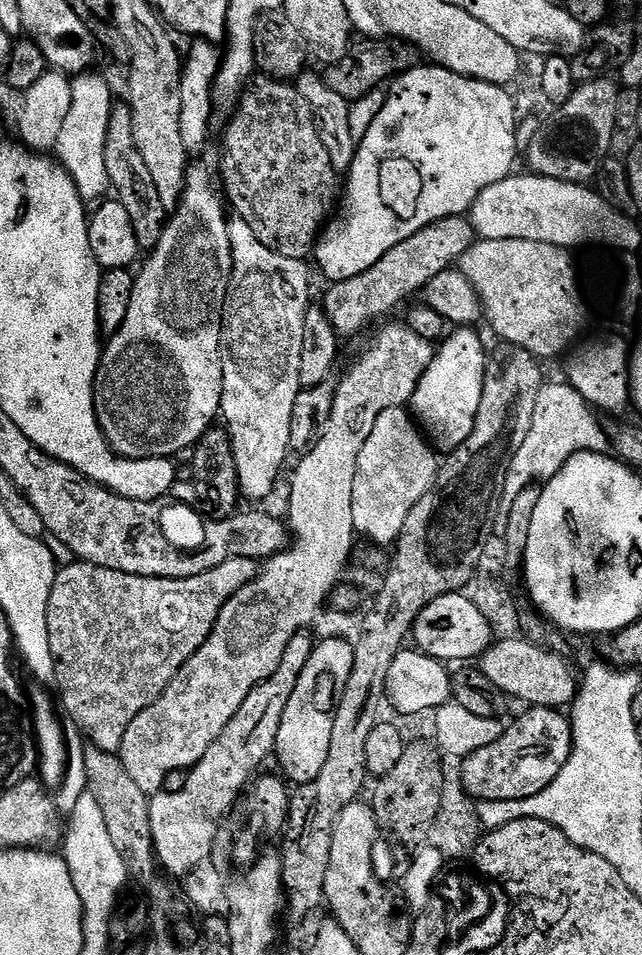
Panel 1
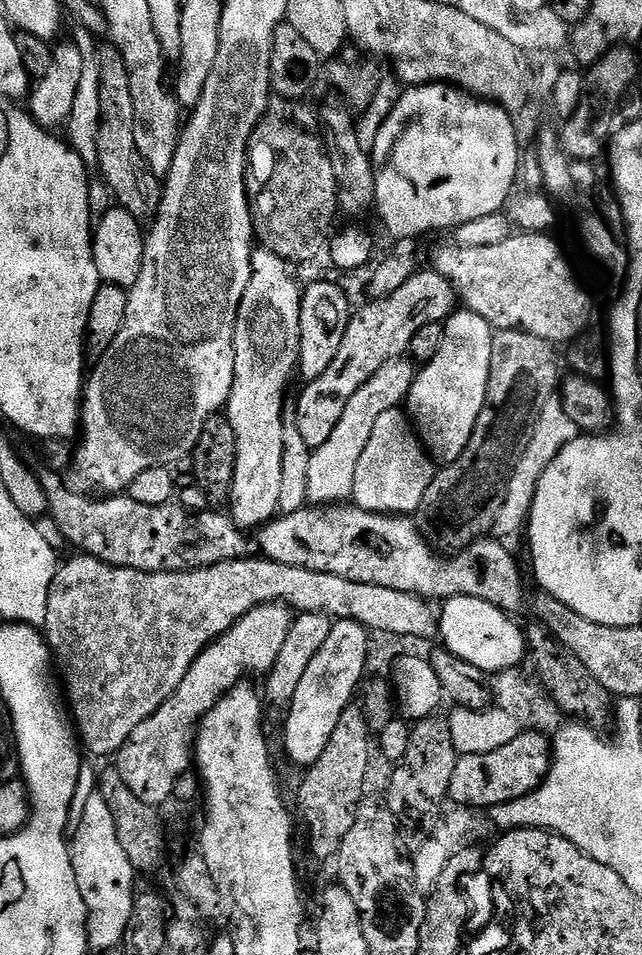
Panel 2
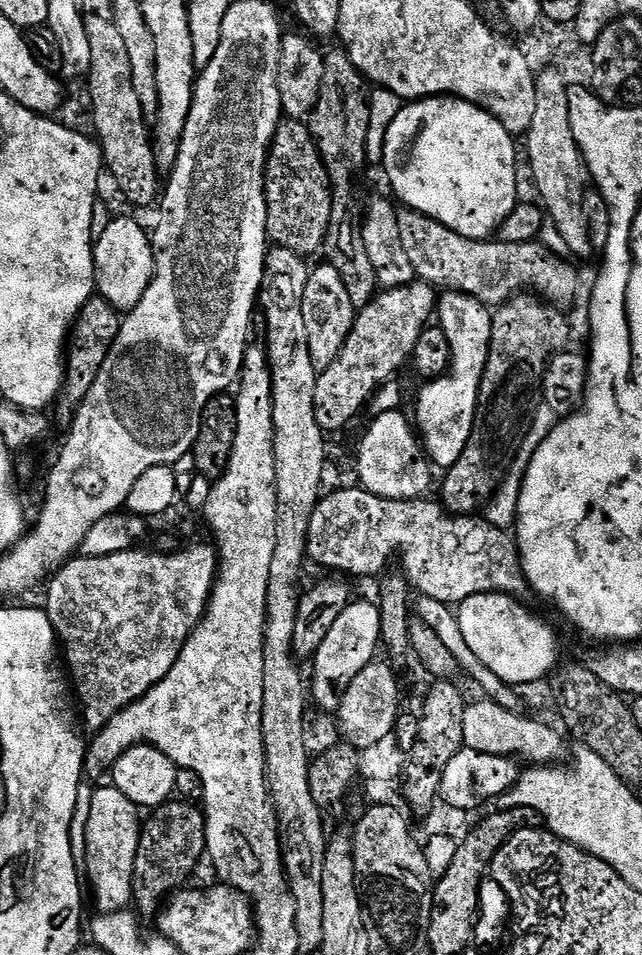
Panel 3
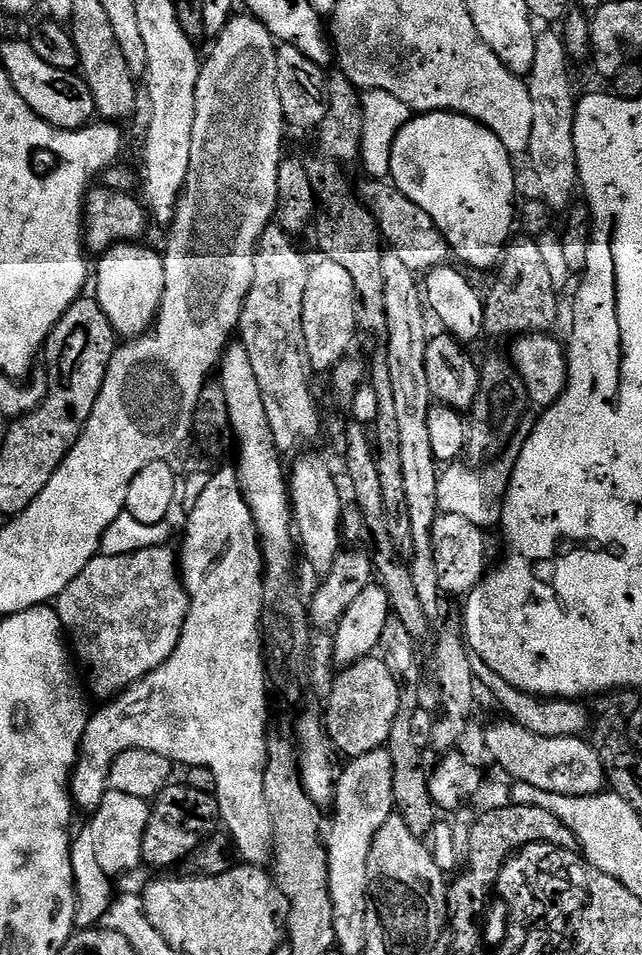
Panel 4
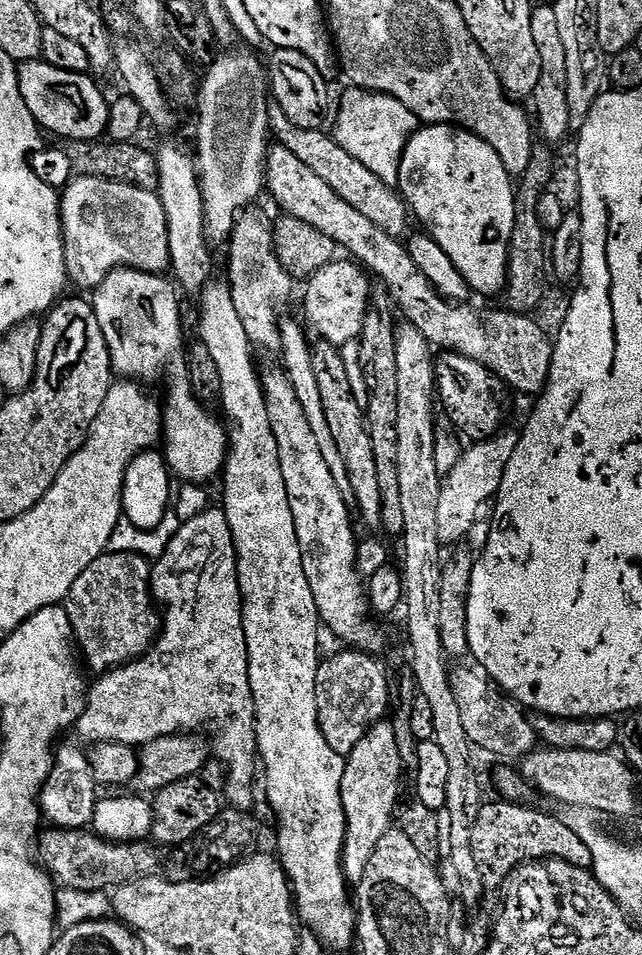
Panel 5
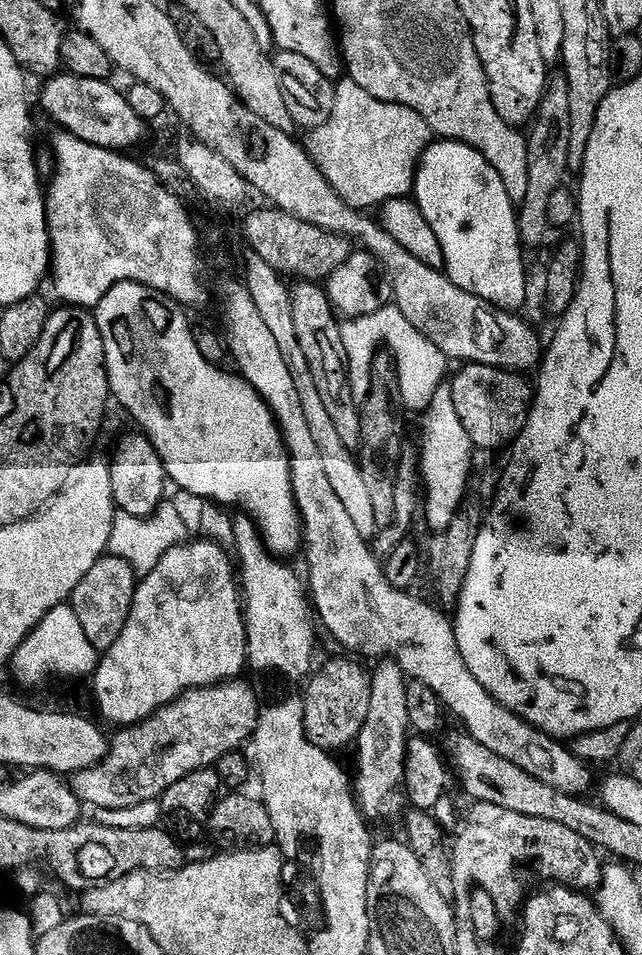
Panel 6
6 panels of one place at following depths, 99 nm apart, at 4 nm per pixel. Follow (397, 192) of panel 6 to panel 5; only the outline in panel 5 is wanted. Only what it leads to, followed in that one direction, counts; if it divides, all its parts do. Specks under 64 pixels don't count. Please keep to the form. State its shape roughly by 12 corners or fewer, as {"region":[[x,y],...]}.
{"region":[[355,86],[336,141],[382,182],[400,183],[418,127],[398,98]]}

